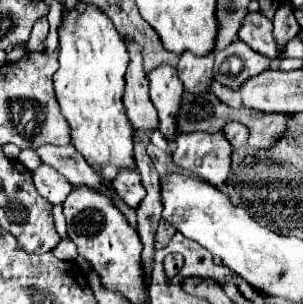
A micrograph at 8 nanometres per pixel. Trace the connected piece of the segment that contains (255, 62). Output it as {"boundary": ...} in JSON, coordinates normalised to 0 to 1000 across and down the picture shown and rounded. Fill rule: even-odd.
{"boundary":[[[779,135],[779,141],[752,148],[739,168],[726,168],[726,174],[713,181],[713,201],[706,201],[706,260],[726,266],[726,273],[739,273],[739,280],[752,280],[752,286],[772,286],[772,293],[779,293],[779,280],[805,273],[818,253],[838,253],[838,247],[865,240],[865,234],[884,220],[884,207],[891,207],[884,188],[832,168],[812,141]],[[759,181],[792,188],[799,207],[805,207],[805,220],[799,220],[799,234],[792,234],[785,247],[759,247],[759,253],[752,253],[752,240],[746,240],[746,247],[733,240],[733,207],[739,207]]]}

